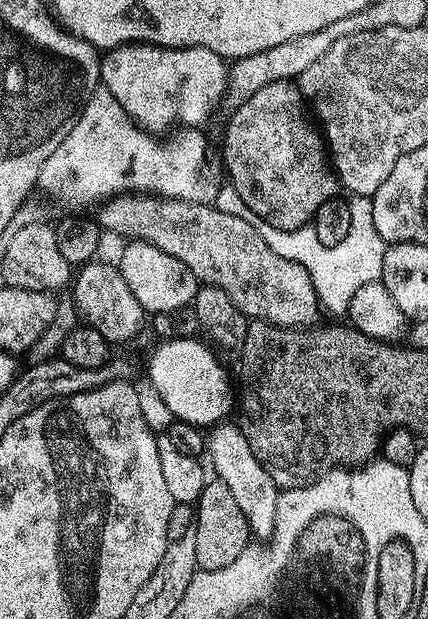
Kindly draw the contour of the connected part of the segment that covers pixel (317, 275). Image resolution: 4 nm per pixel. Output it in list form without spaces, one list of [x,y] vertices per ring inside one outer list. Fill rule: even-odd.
[[[352,194],[347,202],[349,231],[345,234],[345,239],[341,239],[341,243],[333,247],[323,246],[319,249],[319,244],[311,245],[311,249],[307,249],[311,257],[303,257],[303,261],[307,261],[304,269],[311,277],[320,306],[326,312],[328,309],[329,312],[339,313],[339,315],[346,314],[349,299],[353,299],[357,287],[365,287],[365,283],[373,283],[382,278],[384,251],[387,246],[374,226],[371,198]]]

